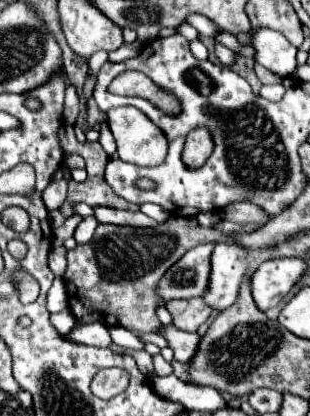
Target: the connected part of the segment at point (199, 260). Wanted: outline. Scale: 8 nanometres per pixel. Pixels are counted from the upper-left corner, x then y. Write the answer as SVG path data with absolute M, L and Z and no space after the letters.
M213 243L197 245L189 249L157 283L157 295L163 301L191 299L205 293L205 281L209 277L209 253Z

